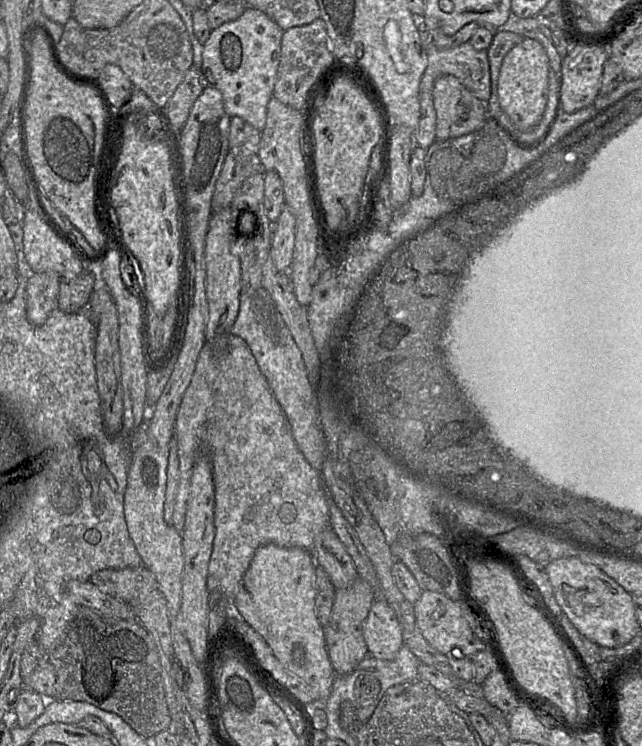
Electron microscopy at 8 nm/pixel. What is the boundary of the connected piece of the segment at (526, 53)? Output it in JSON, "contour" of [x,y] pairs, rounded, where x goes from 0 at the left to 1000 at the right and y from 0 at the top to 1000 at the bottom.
{"contour":[[[816,51],[785,76],[776,103],[776,133],[780,146],[807,174],[827,174],[844,161],[854,135],[855,79],[846,62]]]}

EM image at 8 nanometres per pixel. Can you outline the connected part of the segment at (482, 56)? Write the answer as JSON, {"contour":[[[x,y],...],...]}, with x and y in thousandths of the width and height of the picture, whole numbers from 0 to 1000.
{"contour":[[[726,56],[709,64],[699,64],[699,66],[707,66],[712,68],[679,68],[681,72],[685,72],[685,75],[681,76],[679,79],[674,79],[673,68],[671,68],[668,82],[665,76],[665,90],[660,98],[662,122],[665,122],[665,139],[667,139],[667,119],[671,119],[671,126],[670,126],[671,138],[673,138],[673,143],[676,149],[676,172],[674,172],[674,180],[673,180],[673,192],[679,188],[679,149],[678,149],[676,138],[674,138],[674,117],[676,117],[678,107],[682,103],[690,101],[709,102],[724,115],[724,118],[735,125],[735,127],[738,127],[741,131],[745,131],[748,135],[757,139],[762,135],[763,127],[765,127],[763,90],[762,90],[759,67],[743,68],[732,59],[732,56]]]}

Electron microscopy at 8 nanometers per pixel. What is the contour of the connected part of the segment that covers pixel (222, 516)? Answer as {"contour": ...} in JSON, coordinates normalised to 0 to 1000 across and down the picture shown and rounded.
{"contour":[[[354,446],[321,457],[287,528],[290,534],[302,536],[333,534],[333,564],[315,580],[315,587],[333,602],[327,610],[335,650],[335,720],[321,786],[326,795],[343,794],[361,806],[405,732],[425,728],[435,733],[488,737],[494,718],[514,706],[511,664],[500,635],[483,623],[464,601],[436,542],[379,454]]]}

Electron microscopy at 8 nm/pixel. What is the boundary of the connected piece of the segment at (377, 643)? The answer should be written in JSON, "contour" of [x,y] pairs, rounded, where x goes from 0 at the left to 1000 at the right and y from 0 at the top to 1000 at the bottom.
{"contour":[[[587,800],[565,838],[565,853],[575,877],[611,886],[629,863],[628,845],[615,819],[597,800]]]}

